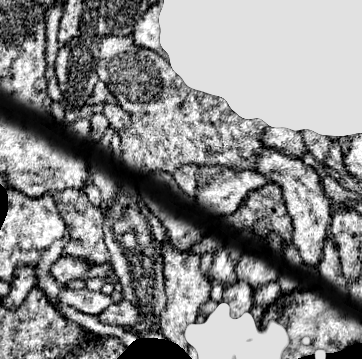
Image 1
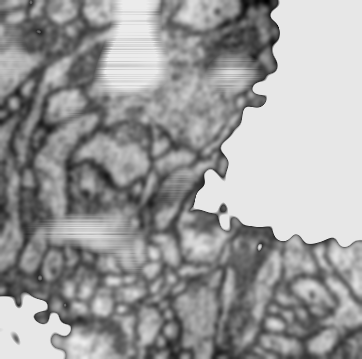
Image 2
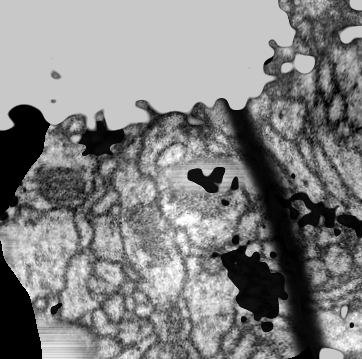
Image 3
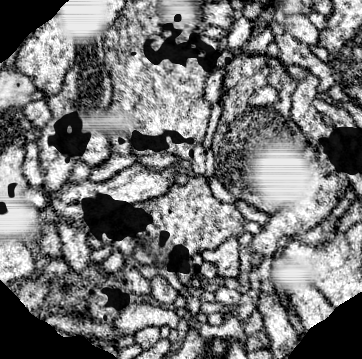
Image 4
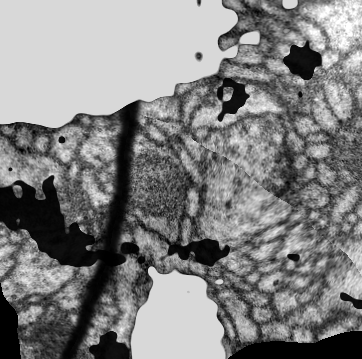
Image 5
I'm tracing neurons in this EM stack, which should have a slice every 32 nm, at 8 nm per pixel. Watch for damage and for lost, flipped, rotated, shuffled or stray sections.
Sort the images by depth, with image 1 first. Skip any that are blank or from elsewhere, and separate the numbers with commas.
1, 2, 3, 5, 4

